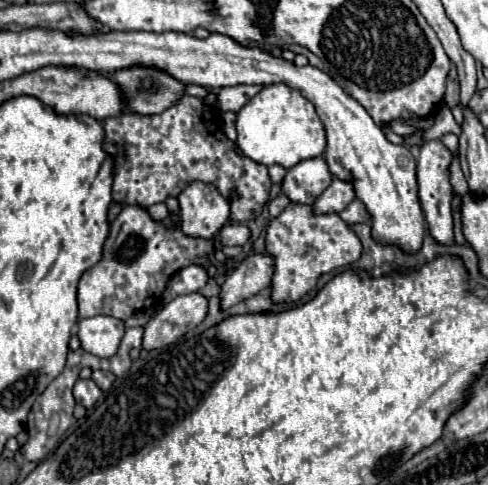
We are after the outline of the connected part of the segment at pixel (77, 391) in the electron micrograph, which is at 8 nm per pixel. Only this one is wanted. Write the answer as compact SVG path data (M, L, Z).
M79 378L75 382L75 386L73 386L73 396L75 396L75 402L83 404L89 410L89 408L93 408L97 398L101 396L101 390L99 390L99 386L93 380Z

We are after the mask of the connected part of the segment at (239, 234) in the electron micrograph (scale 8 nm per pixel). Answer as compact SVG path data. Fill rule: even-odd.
M239 222L223 226L219 234L221 234L221 244L223 246L243 246L251 236L249 228L245 224L239 224Z

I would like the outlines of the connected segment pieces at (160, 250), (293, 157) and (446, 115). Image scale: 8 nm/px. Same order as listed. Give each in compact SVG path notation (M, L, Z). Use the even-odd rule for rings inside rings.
M125 206L117 220L121 222L117 238L105 244L103 260L89 268L79 280L79 318L91 318L93 314L109 314L113 318L127 320L135 310L155 306L161 300L169 278L183 266L209 266L207 256L213 252L213 240L189 238L181 232L181 228L167 228L167 224L175 218L155 222L141 206Z
M285 84L263 86L261 92L237 112L237 146L253 162L291 168L301 160L315 158L325 152L325 128L315 106L299 90Z
M443 106L435 118L435 126L425 130L425 140L439 140L443 134L453 132L453 134L461 134L461 126L453 120L453 114L447 106Z

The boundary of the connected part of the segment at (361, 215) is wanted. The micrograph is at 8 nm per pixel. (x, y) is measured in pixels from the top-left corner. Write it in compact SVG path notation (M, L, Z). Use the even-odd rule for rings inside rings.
M353 200L341 214L341 220L343 222L347 222L349 226L353 226L353 224L361 224L361 222L369 222L369 212L365 210L365 206L361 206L361 202L357 202L357 200Z

